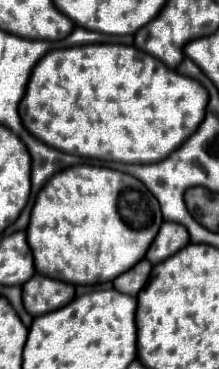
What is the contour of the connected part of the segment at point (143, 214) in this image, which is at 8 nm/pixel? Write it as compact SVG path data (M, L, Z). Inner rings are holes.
M73 165L53 175L39 191L27 227L27 241L29 247L33 247L37 273L49 275L51 279L65 279L65 283L73 285L91 285L97 281L113 281L117 275L139 263L161 223L163 215L159 203L139 179L107 167Z

